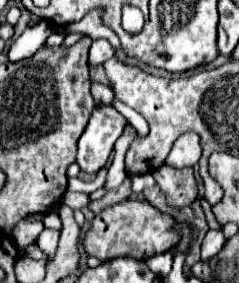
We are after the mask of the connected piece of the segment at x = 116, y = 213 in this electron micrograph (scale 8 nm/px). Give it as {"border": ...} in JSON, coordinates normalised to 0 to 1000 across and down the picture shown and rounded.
{"border":[[[519,707],[502,721],[477,721],[460,735],[435,735],[385,784],[385,806],[351,834],[351,876],[377,905],[418,912],[427,926],[452,926],[469,912],[536,905],[569,919],[619,919],[644,898],[711,883],[728,855],[745,855],[745,834],[711,820],[711,799],[728,792],[728,770],[703,756],[678,756],[636,721],[603,707]]]}

